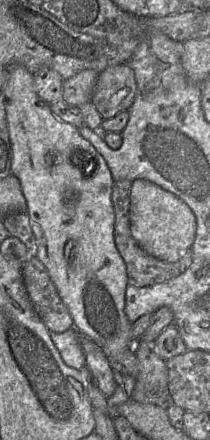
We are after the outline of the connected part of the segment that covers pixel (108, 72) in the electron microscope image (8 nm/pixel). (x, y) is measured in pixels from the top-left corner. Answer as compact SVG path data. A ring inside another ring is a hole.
M129 63L113 64L100 72L91 102L102 119L109 119L133 104L137 85Z

